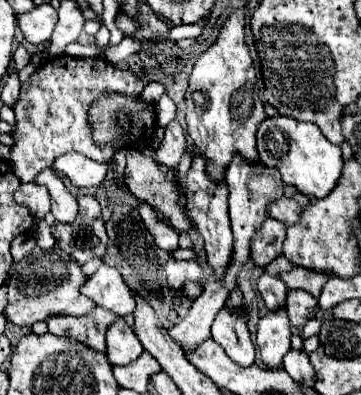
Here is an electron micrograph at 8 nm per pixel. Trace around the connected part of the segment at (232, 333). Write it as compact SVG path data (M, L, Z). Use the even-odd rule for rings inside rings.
M223 308L211 328L211 338L223 346L227 356L239 366L251 366L255 360L255 346L249 336L247 320L239 312L227 312Z

